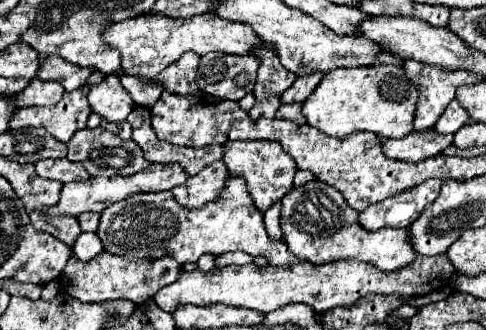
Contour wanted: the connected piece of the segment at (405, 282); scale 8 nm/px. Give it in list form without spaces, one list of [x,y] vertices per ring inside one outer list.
[[[446,253],[426,257],[418,255],[410,267],[402,267],[402,271],[378,271],[374,265],[368,263],[358,263],[358,261],[340,261],[340,263],[324,263],[324,265],[312,265],[310,261],[296,263],[294,267],[256,267],[254,263],[250,265],[232,265],[232,267],[222,267],[222,269],[212,269],[212,271],[200,271],[194,269],[192,273],[182,271],[178,281],[162,287],[152,299],[158,303],[158,307],[166,313],[174,313],[178,305],[198,305],[198,307],[208,307],[214,303],[222,305],[234,305],[234,307],[246,307],[246,309],[256,309],[262,313],[270,313],[278,307],[284,307],[288,303],[304,303],[312,307],[316,313],[324,313],[336,305],[340,307],[350,307],[356,303],[360,297],[368,293],[382,293],[382,295],[400,295],[400,297],[414,297],[414,295],[426,295],[442,283],[448,283],[454,273],[454,267]]]

